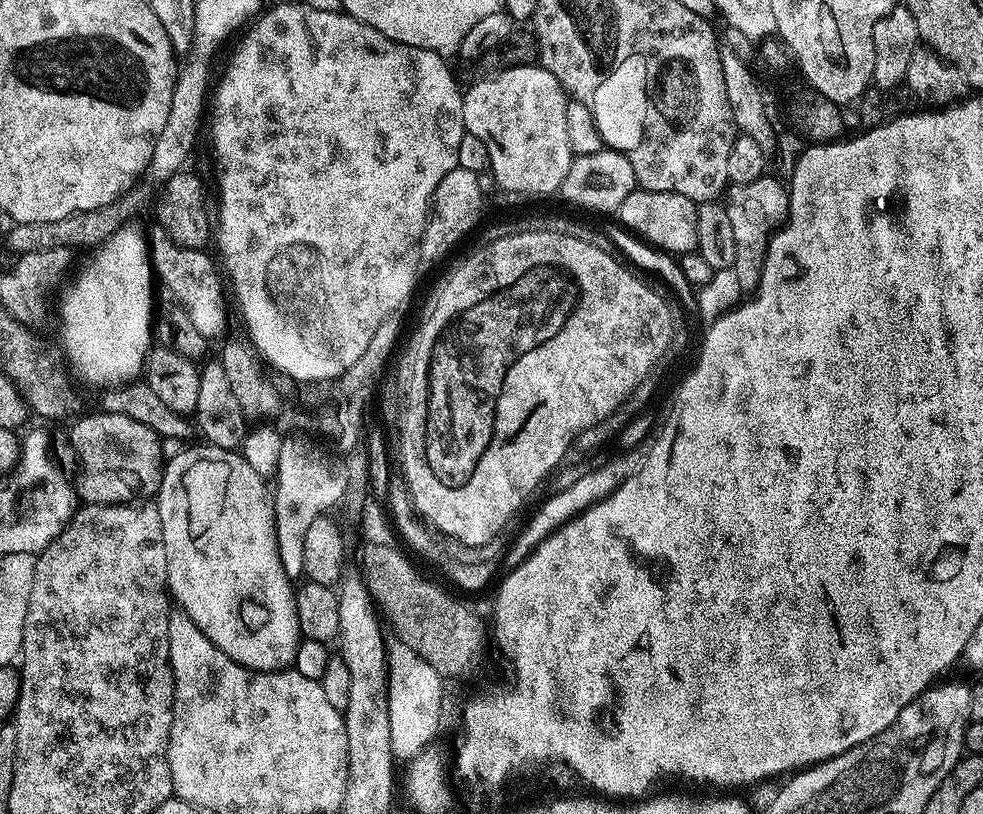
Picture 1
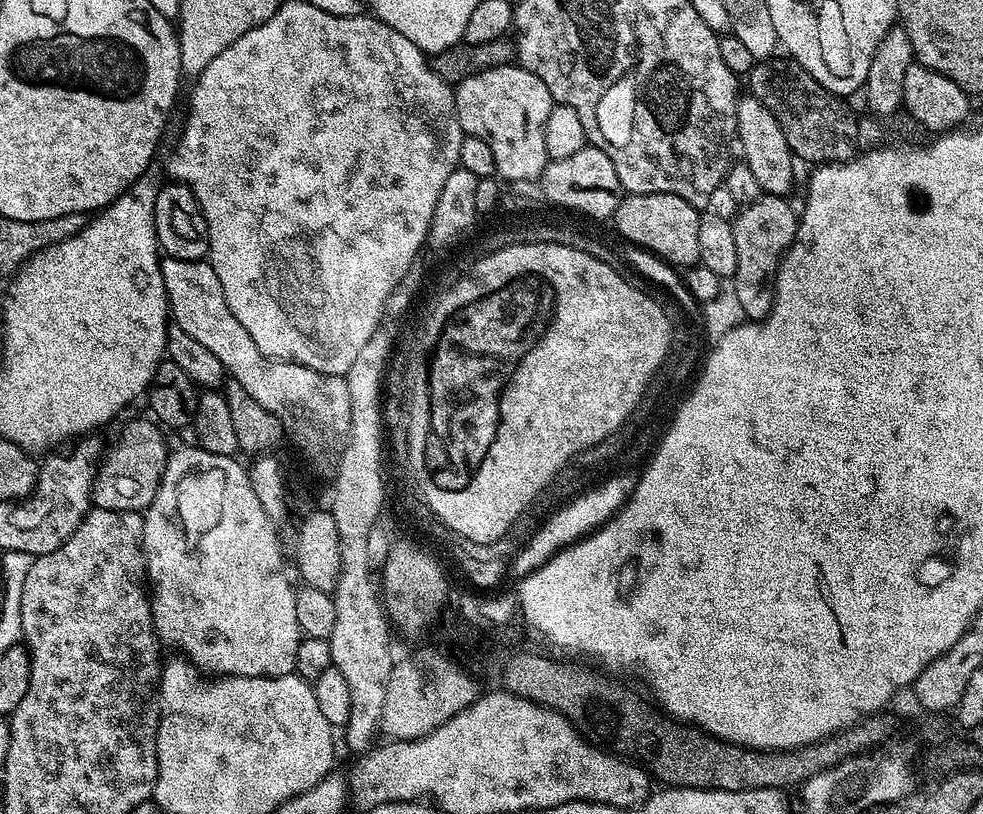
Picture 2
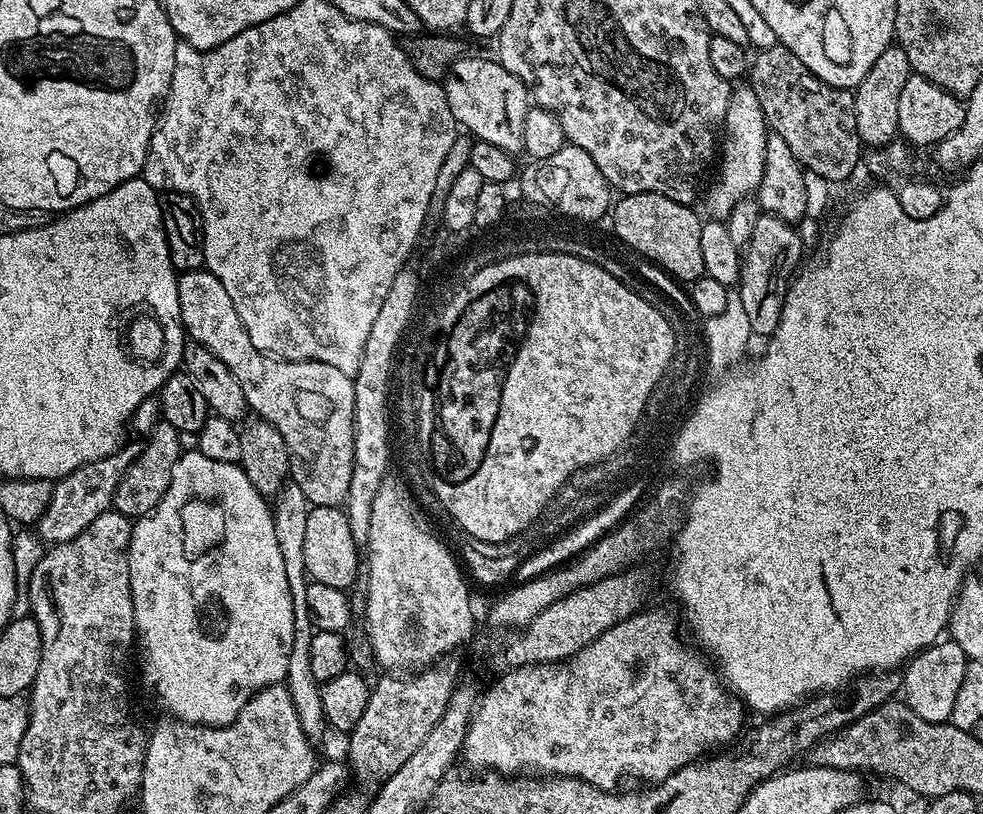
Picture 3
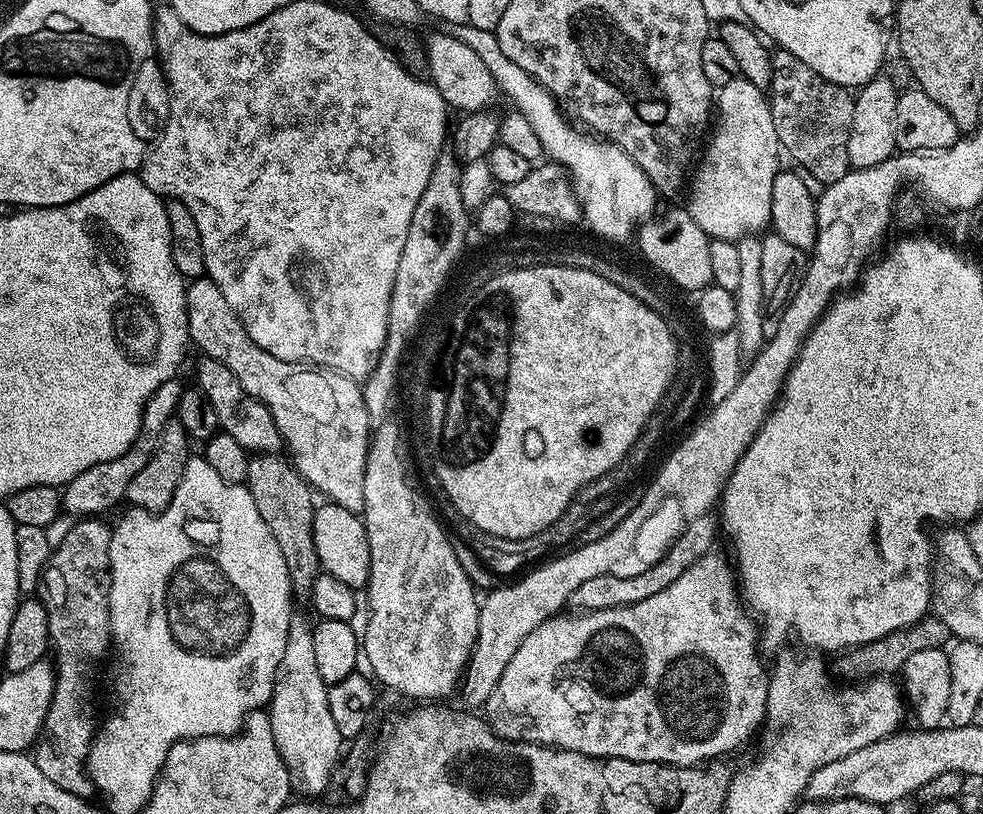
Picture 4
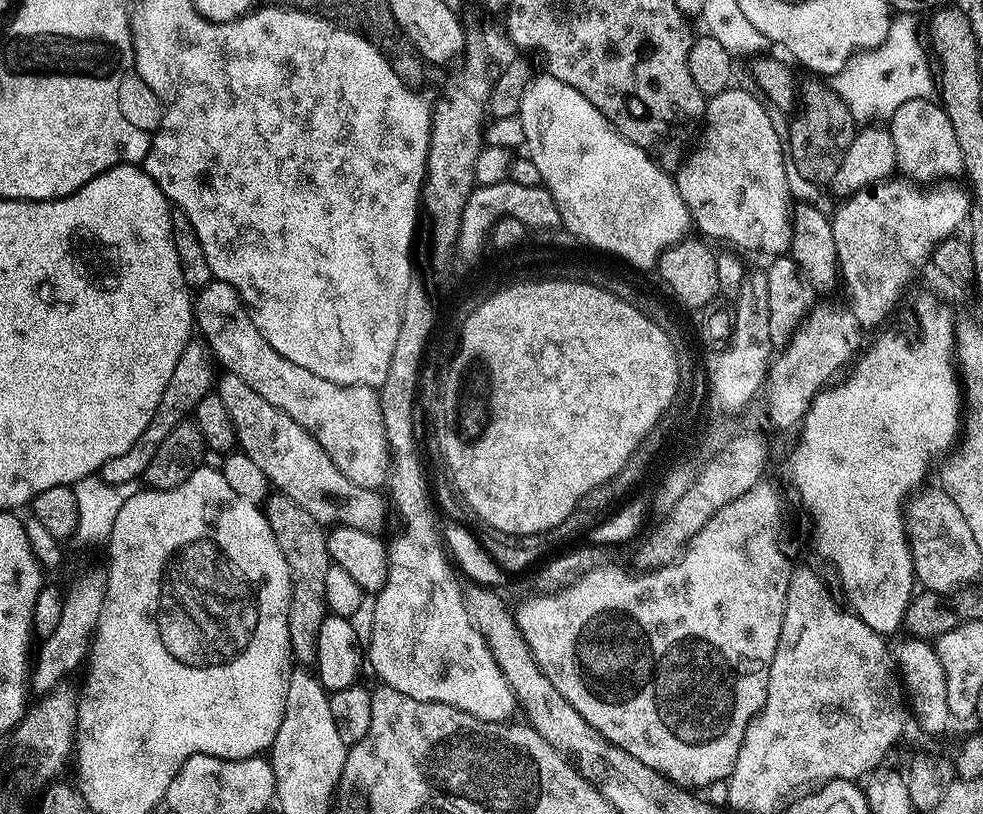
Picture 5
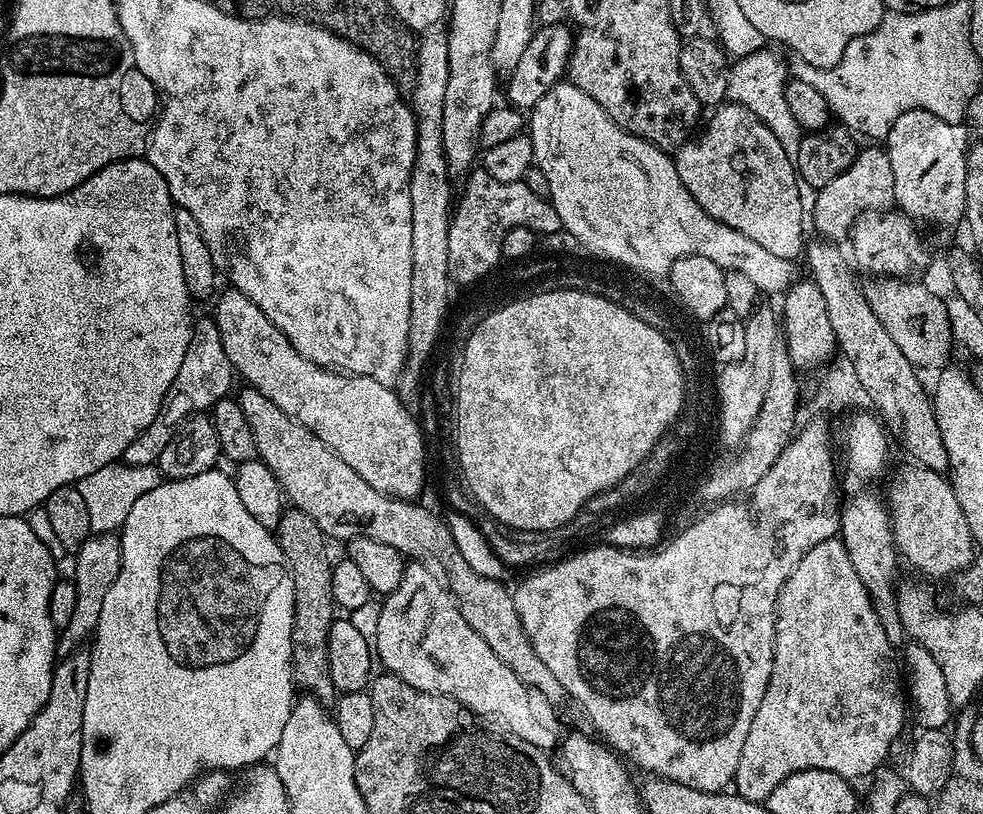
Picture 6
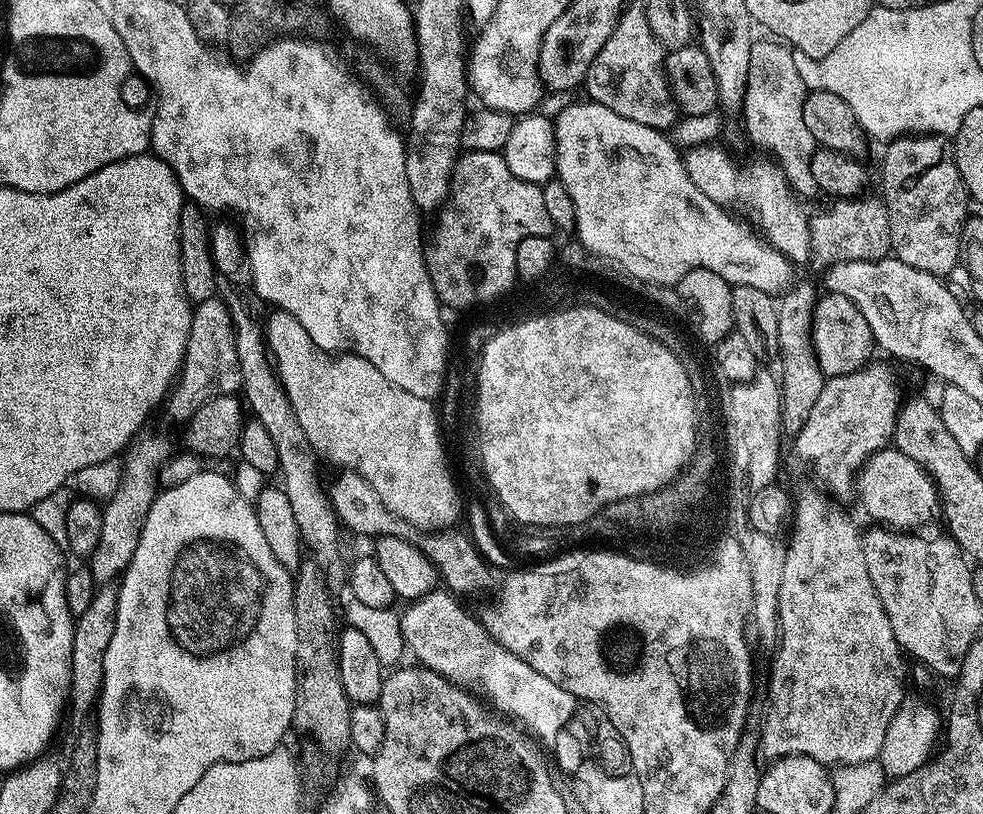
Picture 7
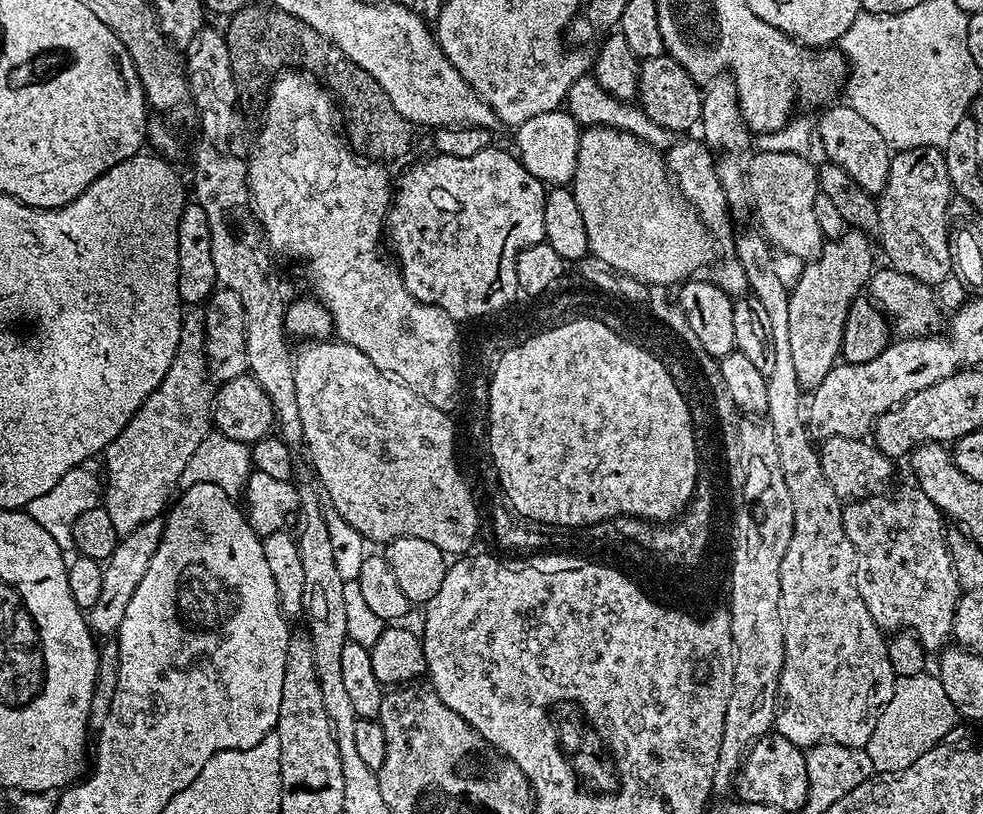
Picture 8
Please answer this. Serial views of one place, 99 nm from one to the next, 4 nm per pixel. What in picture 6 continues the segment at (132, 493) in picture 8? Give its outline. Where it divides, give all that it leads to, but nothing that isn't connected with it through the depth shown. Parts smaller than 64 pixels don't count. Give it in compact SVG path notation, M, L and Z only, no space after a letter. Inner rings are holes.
M115 531L92 534L81 548L75 549L74 556L76 556L74 614L58 636L59 651L64 654L76 651L96 631L98 618L102 614L102 602L110 591L110 586L114 586L114 578L118 578L120 537Z

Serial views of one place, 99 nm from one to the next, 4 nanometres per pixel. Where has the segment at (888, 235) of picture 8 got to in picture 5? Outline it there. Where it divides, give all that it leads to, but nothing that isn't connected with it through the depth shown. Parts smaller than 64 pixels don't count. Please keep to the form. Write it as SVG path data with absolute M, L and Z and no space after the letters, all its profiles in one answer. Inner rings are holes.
M935 99L906 101L898 106L890 117L890 131L894 138L896 167L905 177L917 182L936 182L941 178L956 178L964 172L962 146L958 146L950 118Z

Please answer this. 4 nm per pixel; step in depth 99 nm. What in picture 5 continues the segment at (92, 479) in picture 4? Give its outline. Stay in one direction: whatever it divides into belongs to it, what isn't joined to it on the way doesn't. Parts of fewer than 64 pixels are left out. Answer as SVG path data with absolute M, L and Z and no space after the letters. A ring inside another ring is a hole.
M200 338L189 340L186 350L182 350L182 358L178 358L178 366L174 366L170 386L166 386L166 394L162 394L162 402L158 402L158 410L150 426L142 430L142 438L138 438L138 442L134 442L134 446L130 446L126 454L118 458L110 458L110 462L100 467L98 476L103 483L125 484L126 482L137 482L143 477L146 466L150 466L150 458L154 458L154 450L162 446L162 438L170 434L175 424L181 424L183 420L189 419L190 414L195 413L198 402L206 393L213 391L212 368L214 369L214 357L209 352L208 345Z

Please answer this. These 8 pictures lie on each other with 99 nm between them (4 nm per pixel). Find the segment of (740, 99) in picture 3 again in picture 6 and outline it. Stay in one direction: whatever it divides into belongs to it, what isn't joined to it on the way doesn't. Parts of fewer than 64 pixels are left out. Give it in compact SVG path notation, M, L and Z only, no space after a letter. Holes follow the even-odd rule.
M726 102L713 112L715 113L709 120L706 130L700 136L698 134L686 140L675 151L673 160L682 184L705 212L716 221L745 234L746 238L751 238L758 246L780 258L797 261L797 257L803 255L806 246L806 239L803 238L806 210L801 204L800 180L791 157L784 152L784 148L770 128L748 108Z

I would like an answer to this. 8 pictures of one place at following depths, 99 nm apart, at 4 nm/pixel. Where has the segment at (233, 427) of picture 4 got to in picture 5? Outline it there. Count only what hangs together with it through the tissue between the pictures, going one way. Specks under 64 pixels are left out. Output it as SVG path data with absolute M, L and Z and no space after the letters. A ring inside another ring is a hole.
M224 372L221 377L221 380L219 377L215 381L214 391L218 398L222 398L226 414L230 414L239 451L246 453L257 464L258 470L266 474L273 489L298 502L298 506L302 506L302 510L306 510L306 514L310 514L310 518L314 518L321 526L344 525L367 532L381 531L386 502L379 491L354 486L354 482L350 482L334 466L315 436L298 426L290 414L266 402L262 394L250 390L250 386L246 386L238 374Z

